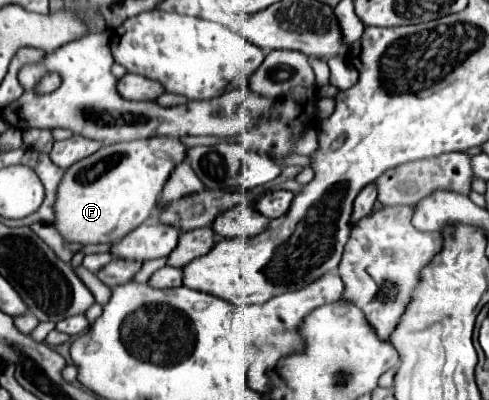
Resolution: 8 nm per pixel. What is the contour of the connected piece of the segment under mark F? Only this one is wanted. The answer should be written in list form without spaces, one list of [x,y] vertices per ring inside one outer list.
[[[156,136],[146,140],[102,146],[92,156],[72,164],[58,188],[54,226],[68,242],[114,244],[152,216],[172,170],[186,160],[188,148],[180,138]]]

